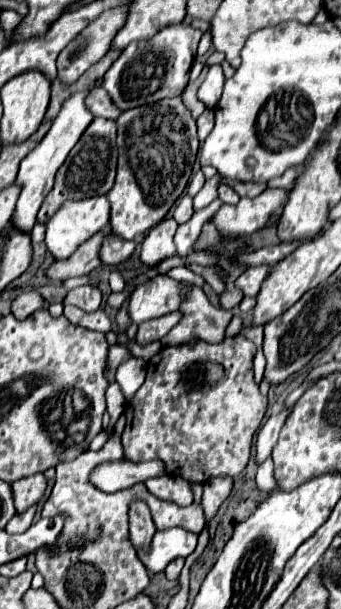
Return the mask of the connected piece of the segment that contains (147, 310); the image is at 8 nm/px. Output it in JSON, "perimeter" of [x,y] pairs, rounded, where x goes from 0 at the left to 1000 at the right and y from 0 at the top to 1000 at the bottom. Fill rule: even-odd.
{"perimeter":[[[460,453],[437,466],[402,470],[378,489],[378,522],[396,532],[466,522],[472,516],[501,516],[525,509],[531,486],[519,483],[519,463],[490,453]]]}

